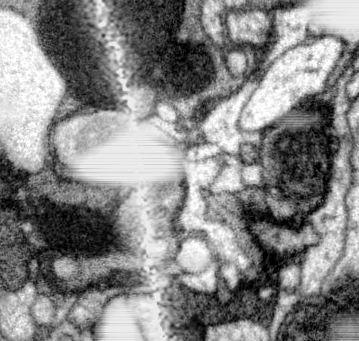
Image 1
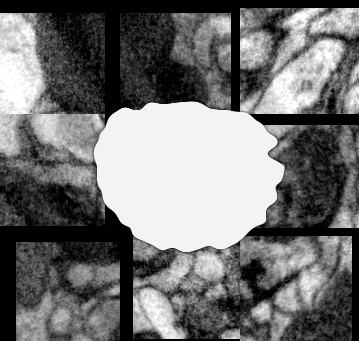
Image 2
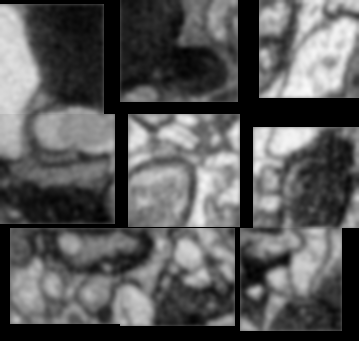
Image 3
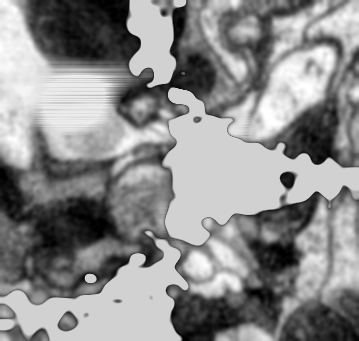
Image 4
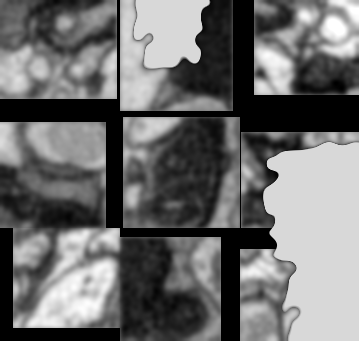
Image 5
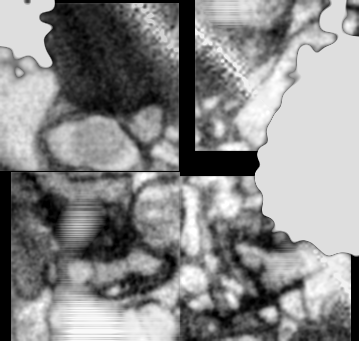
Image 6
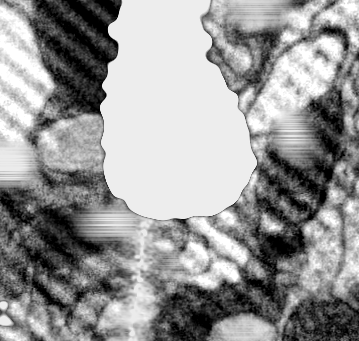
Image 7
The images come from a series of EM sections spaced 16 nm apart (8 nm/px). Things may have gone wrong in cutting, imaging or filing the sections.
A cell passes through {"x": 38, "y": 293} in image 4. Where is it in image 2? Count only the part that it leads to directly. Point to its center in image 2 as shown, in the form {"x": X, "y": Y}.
{"x": 60, "y": 323}

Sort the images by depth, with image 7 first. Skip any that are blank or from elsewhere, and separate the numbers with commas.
7, 4, 5, 1, 3, 6, 2

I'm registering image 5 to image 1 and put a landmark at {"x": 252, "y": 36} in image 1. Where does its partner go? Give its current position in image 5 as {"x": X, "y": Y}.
{"x": 31, "y": 261}

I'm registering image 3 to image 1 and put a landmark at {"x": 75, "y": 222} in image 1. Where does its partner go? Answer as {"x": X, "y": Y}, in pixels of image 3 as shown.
{"x": 63, "y": 206}

